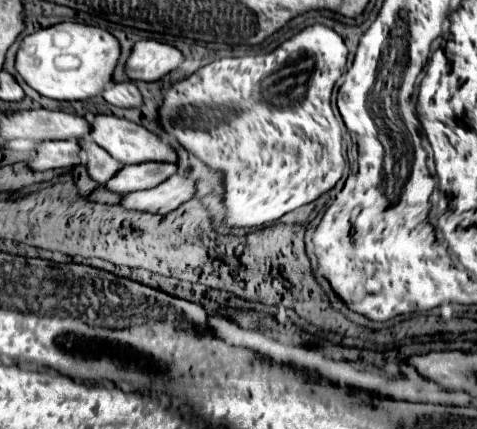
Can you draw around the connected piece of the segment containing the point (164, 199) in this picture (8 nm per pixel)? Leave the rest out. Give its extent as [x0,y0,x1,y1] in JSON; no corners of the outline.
[119,174,193,214]

